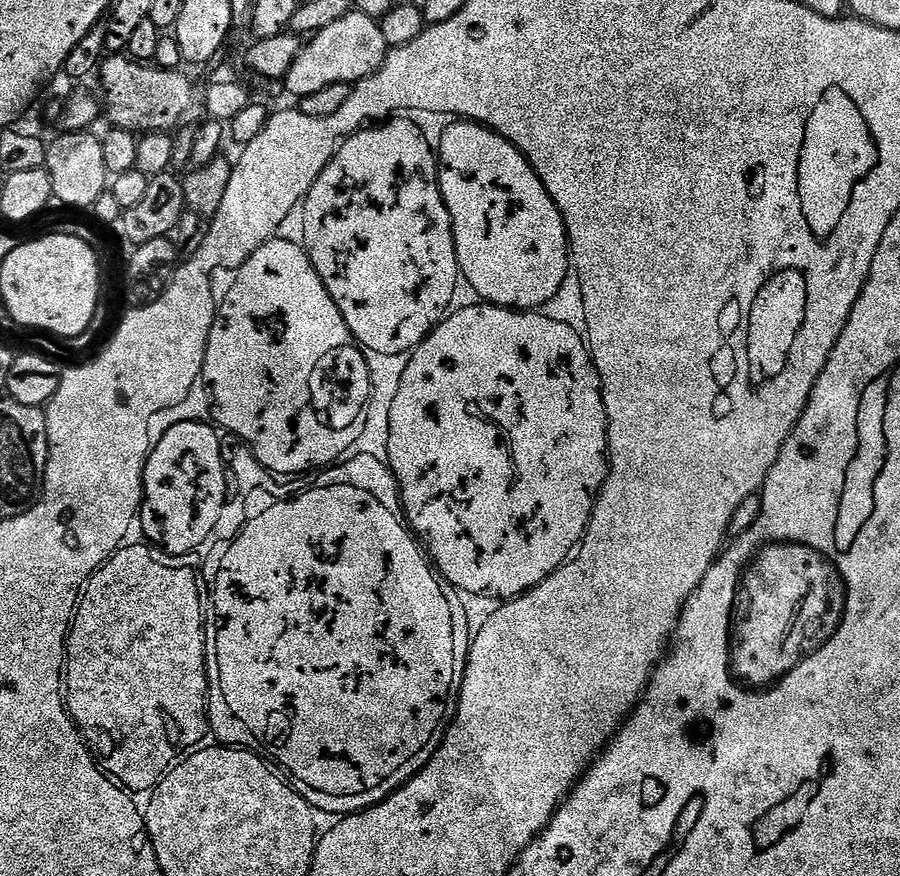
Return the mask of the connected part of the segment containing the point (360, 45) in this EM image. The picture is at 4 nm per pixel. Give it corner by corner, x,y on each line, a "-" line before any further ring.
354,10
346,14
346,18
338,18
338,22
326,26
326,30
318,30
301,47
300,57
294,62
294,66
290,66
282,84
283,87
288,87
293,98
314,94
325,86
355,85
356,81
373,76
384,64
389,51
386,38
382,38
379,23

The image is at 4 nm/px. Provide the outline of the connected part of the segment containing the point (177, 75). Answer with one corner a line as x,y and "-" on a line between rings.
112,54
100,65
98,81
104,91
102,108
113,128
124,128
128,132
171,133
179,125
186,110
190,110
194,97
192,84
183,76
183,71
169,70
137,62
124,54

